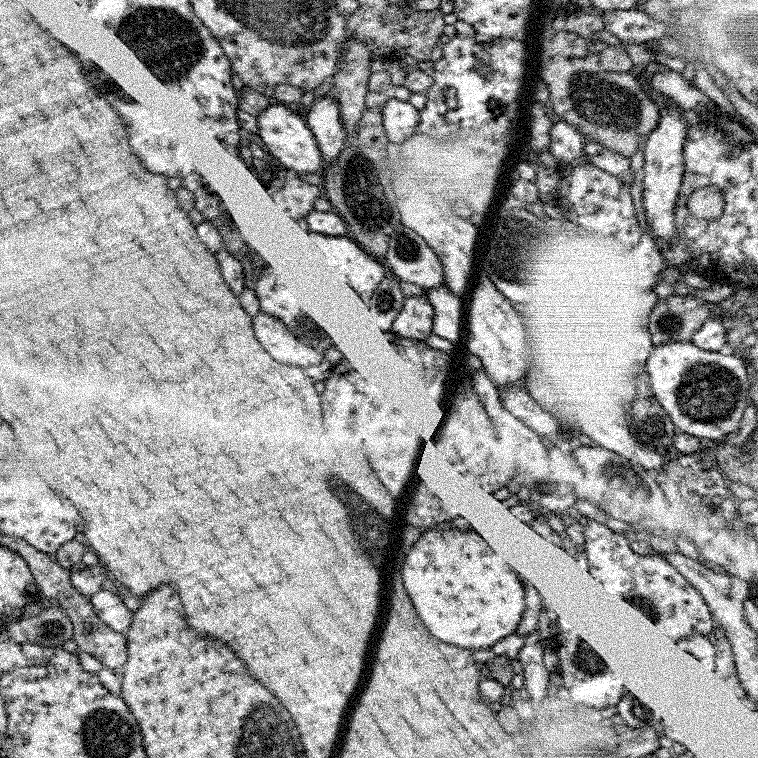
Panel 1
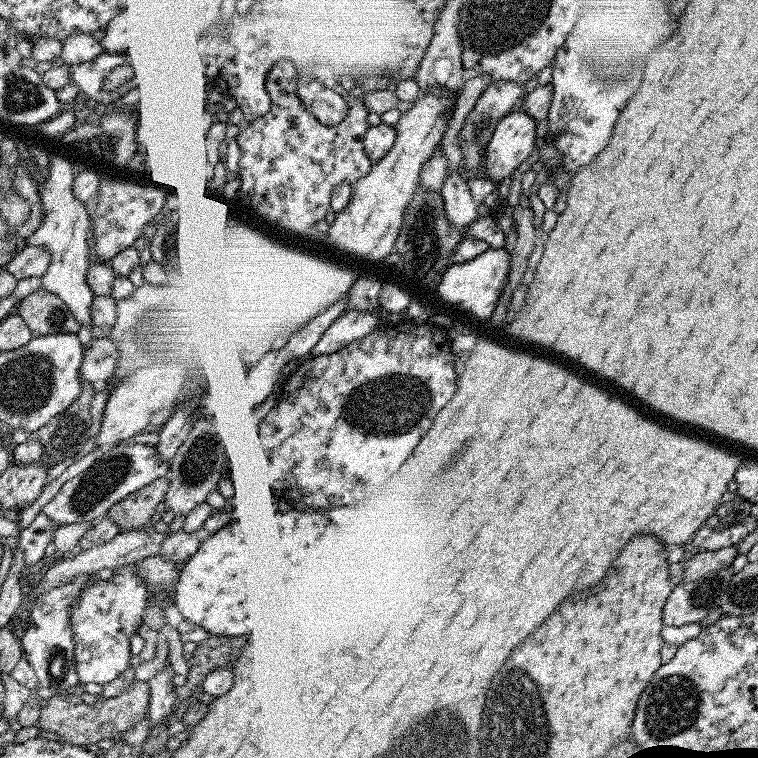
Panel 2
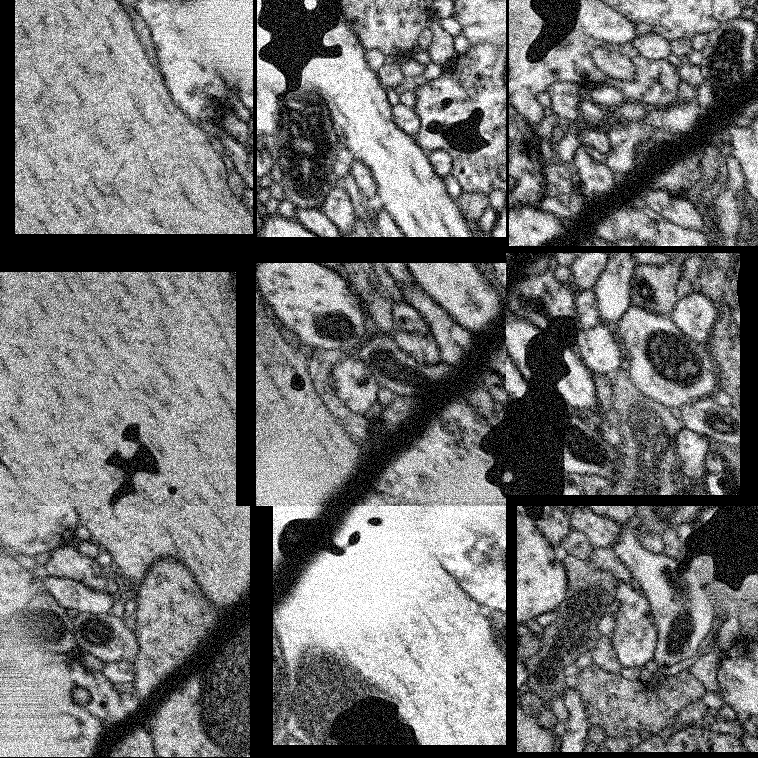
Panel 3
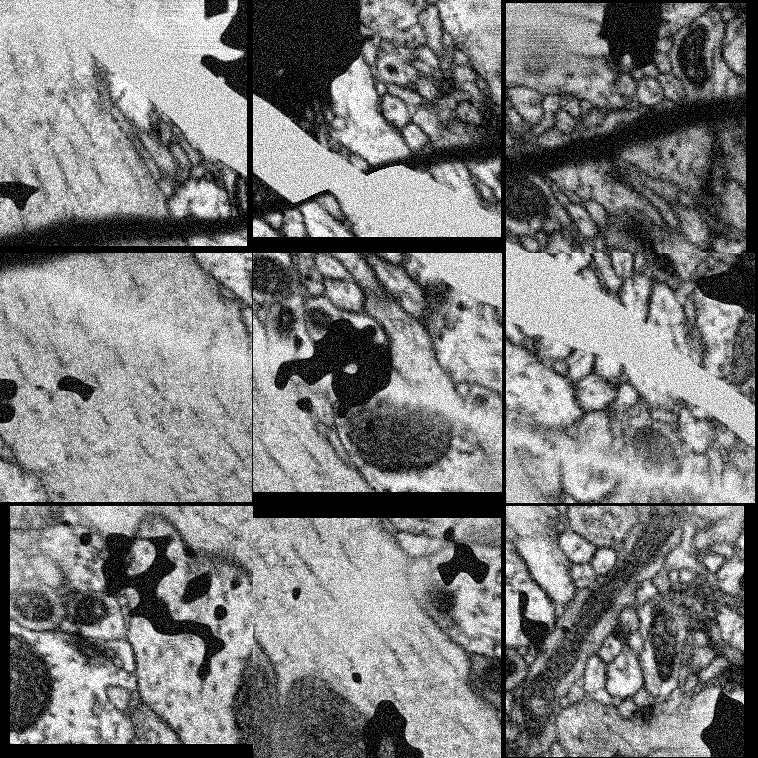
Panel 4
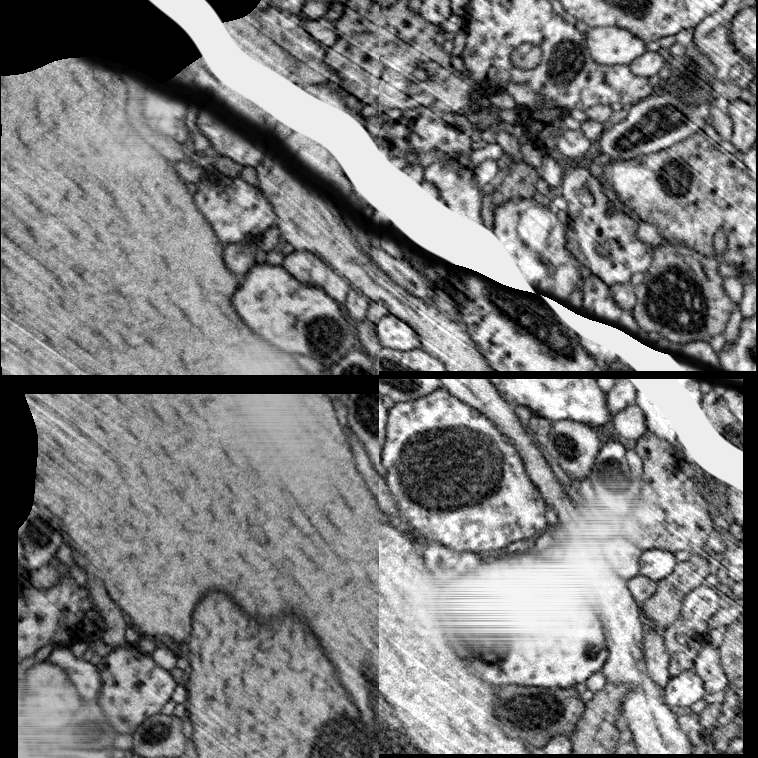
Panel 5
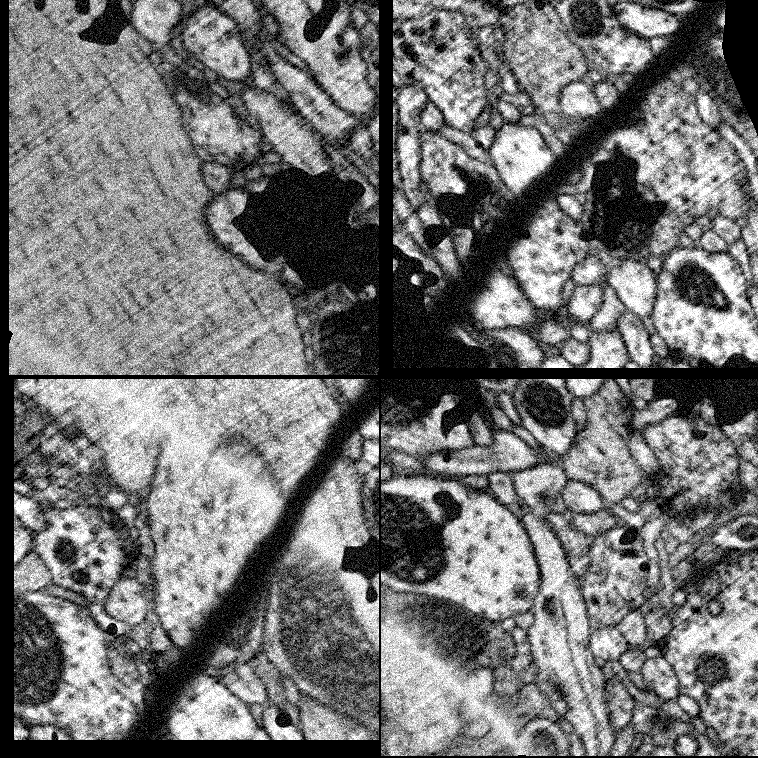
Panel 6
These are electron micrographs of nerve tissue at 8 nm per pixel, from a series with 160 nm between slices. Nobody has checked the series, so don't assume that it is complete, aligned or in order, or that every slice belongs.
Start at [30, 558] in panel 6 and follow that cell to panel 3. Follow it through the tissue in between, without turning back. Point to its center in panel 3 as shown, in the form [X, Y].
[42, 625]

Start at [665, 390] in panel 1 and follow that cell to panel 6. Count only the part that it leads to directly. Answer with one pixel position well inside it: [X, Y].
[633, 282]

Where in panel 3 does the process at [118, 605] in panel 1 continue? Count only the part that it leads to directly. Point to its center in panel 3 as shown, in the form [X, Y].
[68, 594]

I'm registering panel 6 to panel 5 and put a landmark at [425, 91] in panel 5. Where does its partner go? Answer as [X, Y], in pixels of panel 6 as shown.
[437, 20]

